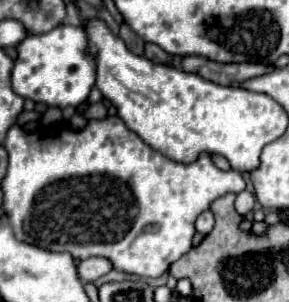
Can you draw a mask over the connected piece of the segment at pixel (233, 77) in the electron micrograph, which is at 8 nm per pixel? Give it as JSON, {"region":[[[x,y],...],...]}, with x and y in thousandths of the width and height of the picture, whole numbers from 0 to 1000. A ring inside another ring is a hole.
{"region":[[[637,189],[630,195],[630,228],[644,242],[678,242],[734,275],[754,281],[810,281],[810,275],[837,275],[851,262],[913,248],[927,235],[941,235],[934,215],[893,215],[893,209],[747,209],[706,189]]]}

